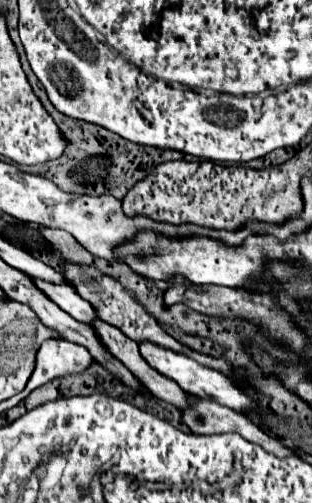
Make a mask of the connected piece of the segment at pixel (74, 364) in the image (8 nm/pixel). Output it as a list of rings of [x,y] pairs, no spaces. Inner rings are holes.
[[[47,340],[37,352],[37,366],[31,376],[31,384],[25,386],[23,392],[29,394],[31,388],[39,388],[53,378],[83,372],[91,362],[93,356],[85,346],[67,340]]]

